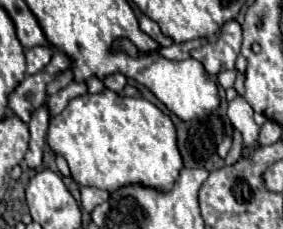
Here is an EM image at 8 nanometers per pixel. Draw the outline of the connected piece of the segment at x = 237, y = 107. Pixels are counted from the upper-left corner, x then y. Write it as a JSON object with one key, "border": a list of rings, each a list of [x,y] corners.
{"border":[[[238,95],[235,101],[229,103],[229,119],[231,123],[243,133],[243,145],[257,149],[257,135],[259,135],[259,125],[255,123],[253,117],[253,109],[249,107],[249,103],[244,97]]]}

